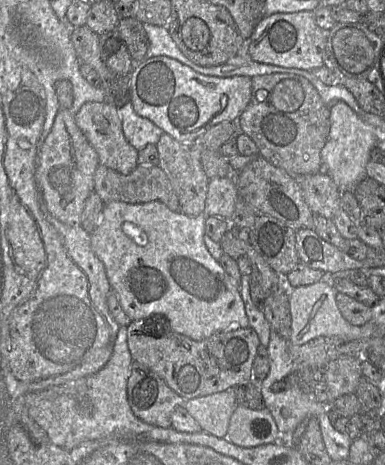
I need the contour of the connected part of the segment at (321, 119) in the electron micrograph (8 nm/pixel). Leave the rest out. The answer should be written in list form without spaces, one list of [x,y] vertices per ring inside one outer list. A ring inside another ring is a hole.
[[[272,73],[265,75],[257,75],[251,77],[252,91],[251,99],[247,107],[241,113],[237,120],[239,132],[242,132],[250,137],[258,148],[258,154],[272,165],[283,169],[290,175],[313,175],[321,171],[321,150],[324,147],[330,129],[330,108],[326,105],[315,87],[303,76],[290,73]]]

